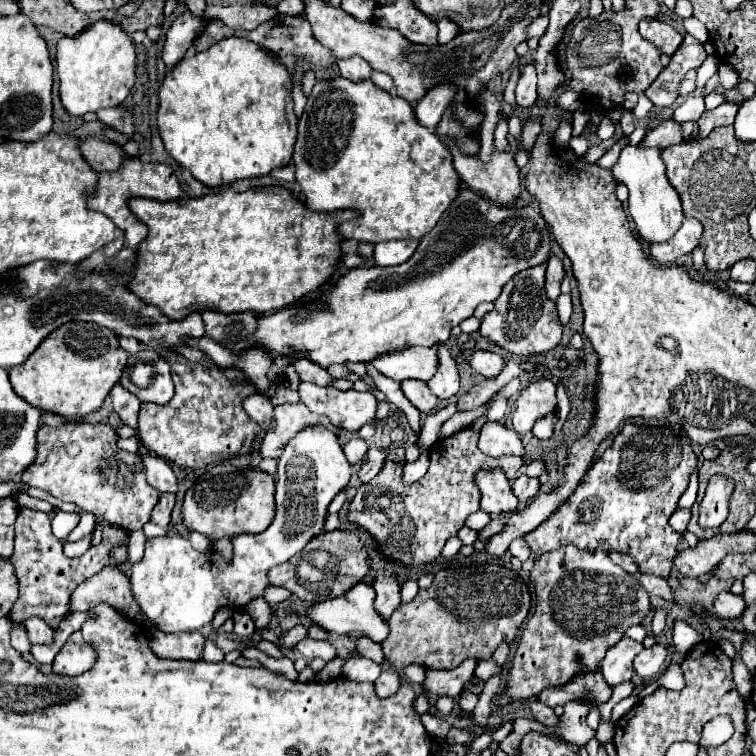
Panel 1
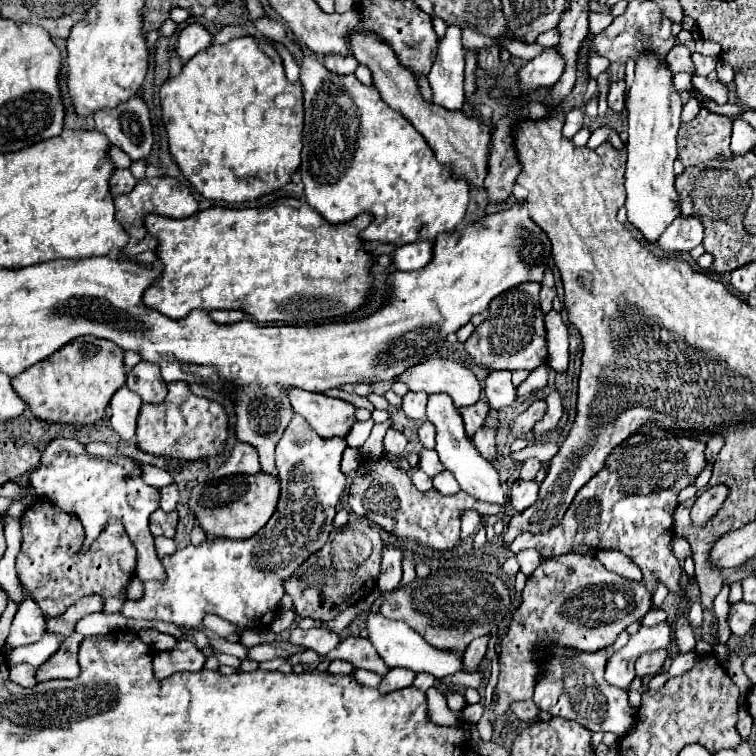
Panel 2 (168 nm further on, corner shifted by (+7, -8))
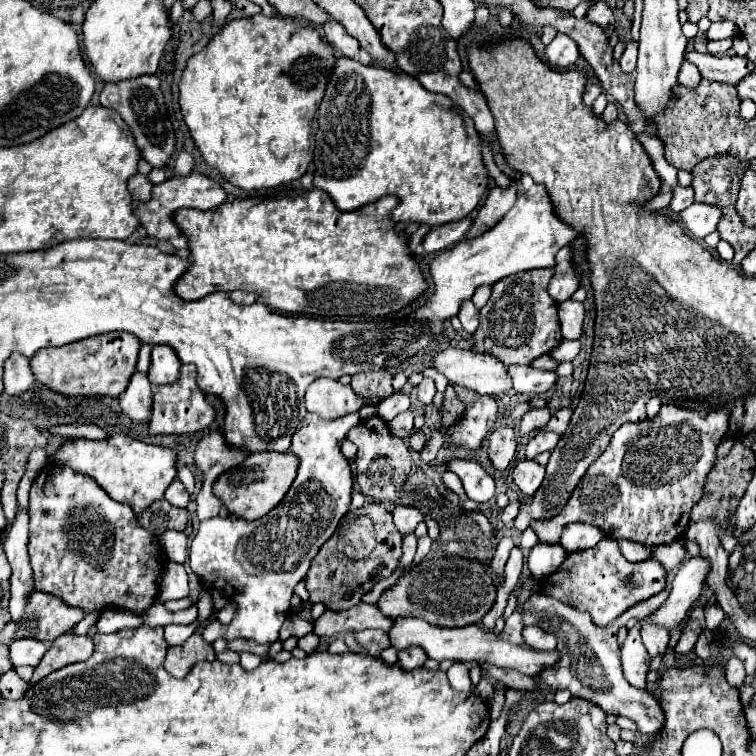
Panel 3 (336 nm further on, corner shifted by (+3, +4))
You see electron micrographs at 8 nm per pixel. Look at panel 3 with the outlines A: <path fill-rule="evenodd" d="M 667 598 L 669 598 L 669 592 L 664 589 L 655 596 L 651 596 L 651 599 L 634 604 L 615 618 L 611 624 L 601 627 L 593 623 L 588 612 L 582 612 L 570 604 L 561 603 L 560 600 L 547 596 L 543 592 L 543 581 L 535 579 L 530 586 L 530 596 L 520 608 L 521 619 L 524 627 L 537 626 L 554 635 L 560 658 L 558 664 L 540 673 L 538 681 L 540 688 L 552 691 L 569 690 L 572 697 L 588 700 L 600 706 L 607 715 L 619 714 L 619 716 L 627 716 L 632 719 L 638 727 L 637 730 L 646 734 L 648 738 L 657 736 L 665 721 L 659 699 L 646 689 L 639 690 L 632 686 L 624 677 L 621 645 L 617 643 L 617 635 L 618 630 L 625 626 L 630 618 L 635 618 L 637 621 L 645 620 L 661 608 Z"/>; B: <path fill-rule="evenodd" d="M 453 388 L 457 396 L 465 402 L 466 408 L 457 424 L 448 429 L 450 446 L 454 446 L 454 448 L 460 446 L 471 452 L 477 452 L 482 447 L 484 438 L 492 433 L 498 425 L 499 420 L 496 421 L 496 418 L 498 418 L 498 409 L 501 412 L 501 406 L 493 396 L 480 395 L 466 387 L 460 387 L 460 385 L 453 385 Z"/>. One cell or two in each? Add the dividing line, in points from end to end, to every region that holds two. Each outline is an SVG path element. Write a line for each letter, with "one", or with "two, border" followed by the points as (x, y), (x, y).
A: one
B: one

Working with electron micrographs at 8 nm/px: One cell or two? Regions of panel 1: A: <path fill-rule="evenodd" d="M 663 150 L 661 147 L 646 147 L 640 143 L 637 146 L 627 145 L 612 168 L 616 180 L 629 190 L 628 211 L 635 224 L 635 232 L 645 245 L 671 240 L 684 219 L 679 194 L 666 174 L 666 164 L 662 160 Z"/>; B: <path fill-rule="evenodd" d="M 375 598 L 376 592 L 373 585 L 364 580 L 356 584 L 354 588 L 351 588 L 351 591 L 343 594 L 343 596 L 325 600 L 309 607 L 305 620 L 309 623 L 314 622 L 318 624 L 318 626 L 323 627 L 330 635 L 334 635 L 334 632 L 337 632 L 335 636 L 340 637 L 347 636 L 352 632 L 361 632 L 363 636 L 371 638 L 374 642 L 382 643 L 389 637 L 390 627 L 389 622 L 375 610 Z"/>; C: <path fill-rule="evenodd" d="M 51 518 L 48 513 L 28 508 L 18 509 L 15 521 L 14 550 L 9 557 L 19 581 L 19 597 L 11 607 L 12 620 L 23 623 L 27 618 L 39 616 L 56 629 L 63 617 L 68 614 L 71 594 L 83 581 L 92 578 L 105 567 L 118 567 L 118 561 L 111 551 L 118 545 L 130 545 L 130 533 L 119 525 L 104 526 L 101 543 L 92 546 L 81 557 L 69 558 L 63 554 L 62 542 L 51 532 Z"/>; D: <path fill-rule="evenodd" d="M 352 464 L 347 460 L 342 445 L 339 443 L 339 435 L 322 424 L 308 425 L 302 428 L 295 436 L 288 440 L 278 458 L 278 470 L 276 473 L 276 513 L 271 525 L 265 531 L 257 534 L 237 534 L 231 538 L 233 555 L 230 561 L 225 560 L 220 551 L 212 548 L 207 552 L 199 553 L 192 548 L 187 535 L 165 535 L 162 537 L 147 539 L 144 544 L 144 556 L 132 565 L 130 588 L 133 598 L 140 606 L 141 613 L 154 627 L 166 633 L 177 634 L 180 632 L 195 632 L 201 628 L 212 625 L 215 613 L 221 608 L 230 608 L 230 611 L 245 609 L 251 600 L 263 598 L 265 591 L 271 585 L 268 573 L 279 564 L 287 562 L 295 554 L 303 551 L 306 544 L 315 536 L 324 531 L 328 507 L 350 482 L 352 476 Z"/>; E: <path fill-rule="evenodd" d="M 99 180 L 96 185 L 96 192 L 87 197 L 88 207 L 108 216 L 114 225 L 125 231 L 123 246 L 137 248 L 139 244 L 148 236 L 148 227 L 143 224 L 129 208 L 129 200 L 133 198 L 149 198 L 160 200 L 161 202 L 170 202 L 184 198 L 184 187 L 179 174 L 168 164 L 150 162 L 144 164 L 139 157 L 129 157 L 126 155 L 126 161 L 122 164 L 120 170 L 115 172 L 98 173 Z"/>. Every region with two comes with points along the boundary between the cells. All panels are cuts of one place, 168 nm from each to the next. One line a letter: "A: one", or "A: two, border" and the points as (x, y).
A: one
B: one
C: one
D: one
E: one

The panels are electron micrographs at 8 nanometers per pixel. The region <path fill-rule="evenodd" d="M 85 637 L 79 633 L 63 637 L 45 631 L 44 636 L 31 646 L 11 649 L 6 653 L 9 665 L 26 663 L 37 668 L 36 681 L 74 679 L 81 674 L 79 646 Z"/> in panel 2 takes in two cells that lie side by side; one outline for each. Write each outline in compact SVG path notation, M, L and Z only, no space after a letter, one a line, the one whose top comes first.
M45 631L44 636L35 644L11 649L10 653L6 653L7 661L9 665L26 663L39 668L58 650L61 642L63 642L63 636Z
M79 633L63 637L63 642L50 659L37 668L36 681L46 682L55 679L74 679L81 674L79 666L79 646L85 637Z

